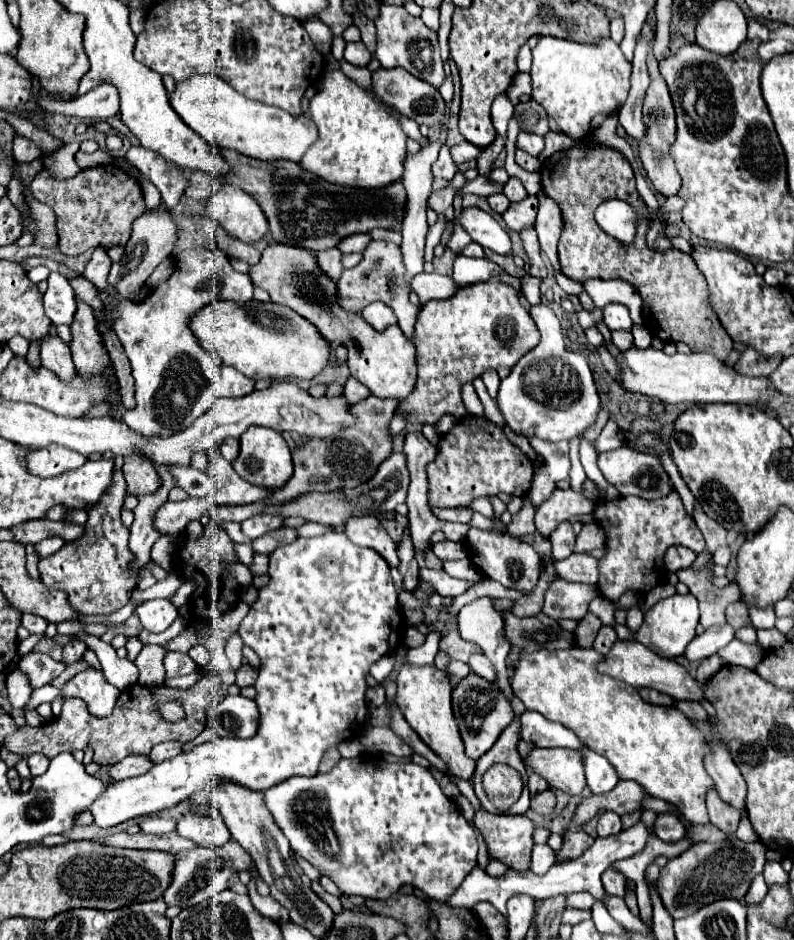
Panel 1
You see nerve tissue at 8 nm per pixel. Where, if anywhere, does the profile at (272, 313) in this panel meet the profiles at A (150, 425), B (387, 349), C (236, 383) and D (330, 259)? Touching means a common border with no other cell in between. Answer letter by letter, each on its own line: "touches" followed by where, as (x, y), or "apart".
A: touches (202, 308)
B: touches (304, 318)
C: touches (240, 372)
D: apart

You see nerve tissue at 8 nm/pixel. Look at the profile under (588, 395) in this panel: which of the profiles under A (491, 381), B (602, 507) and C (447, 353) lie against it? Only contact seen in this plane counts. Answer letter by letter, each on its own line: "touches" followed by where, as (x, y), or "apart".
A: touches (498, 389)
B: apart
C: touches (538, 341)

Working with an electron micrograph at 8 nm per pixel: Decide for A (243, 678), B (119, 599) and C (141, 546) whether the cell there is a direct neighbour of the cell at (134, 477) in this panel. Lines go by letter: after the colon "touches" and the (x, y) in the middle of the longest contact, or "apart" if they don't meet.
A: apart
B: touches (125, 481)
C: touches (158, 487)

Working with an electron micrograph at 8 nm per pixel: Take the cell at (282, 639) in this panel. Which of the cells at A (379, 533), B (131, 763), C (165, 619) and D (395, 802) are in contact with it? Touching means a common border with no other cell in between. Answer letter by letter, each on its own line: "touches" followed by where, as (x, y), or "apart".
A: touches (366, 546)
B: touches (133, 776)
C: apart
D: touches (288, 778)

